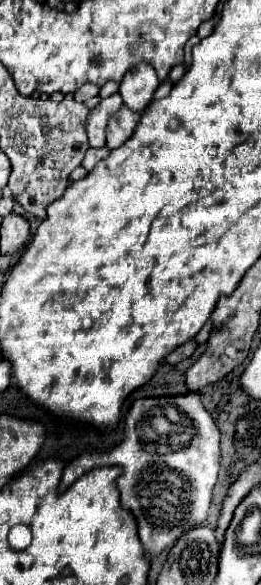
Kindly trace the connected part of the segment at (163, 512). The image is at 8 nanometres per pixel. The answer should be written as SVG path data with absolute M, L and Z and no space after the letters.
M199 391L171 397L143 397L135 399L125 415L123 439L113 449L97 451L89 449L77 457L65 461L59 489L65 491L83 473L97 467L121 467L123 473L117 477L121 507L131 511L137 521L137 535L145 549L147 561L153 563L171 543L181 539L187 531L197 527L207 519L211 507L211 493L217 483L217 473L221 469L221 433L215 419L203 405L203 395Z

